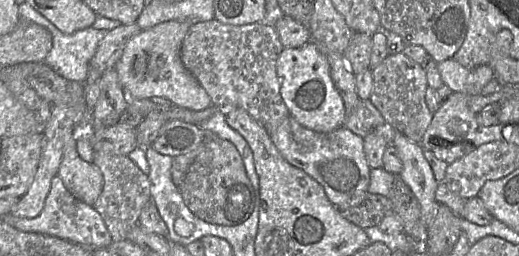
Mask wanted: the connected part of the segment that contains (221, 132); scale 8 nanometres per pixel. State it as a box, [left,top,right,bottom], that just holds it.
[200,109,260,197]

